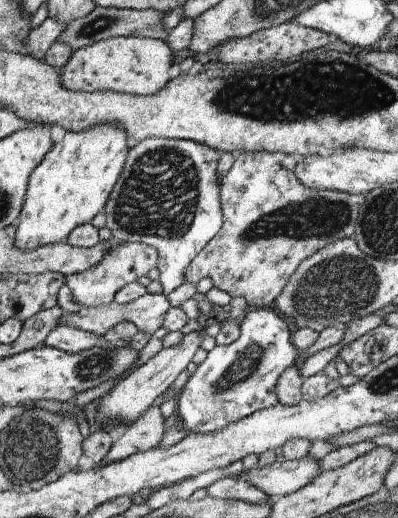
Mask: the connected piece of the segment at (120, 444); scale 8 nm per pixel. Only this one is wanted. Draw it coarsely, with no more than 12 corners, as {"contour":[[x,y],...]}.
{"contour":[[149,407],[116,437],[99,465],[157,447],[165,421]]}

